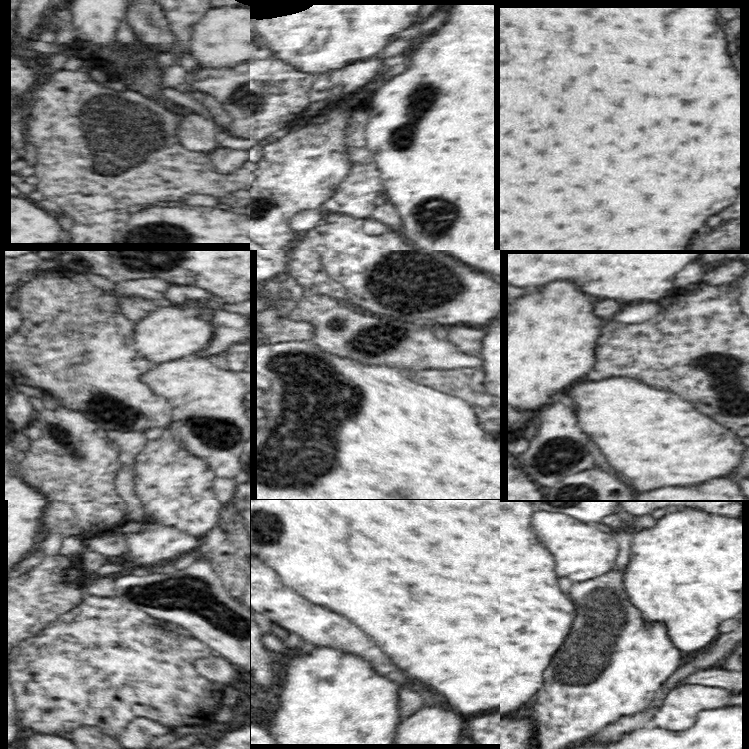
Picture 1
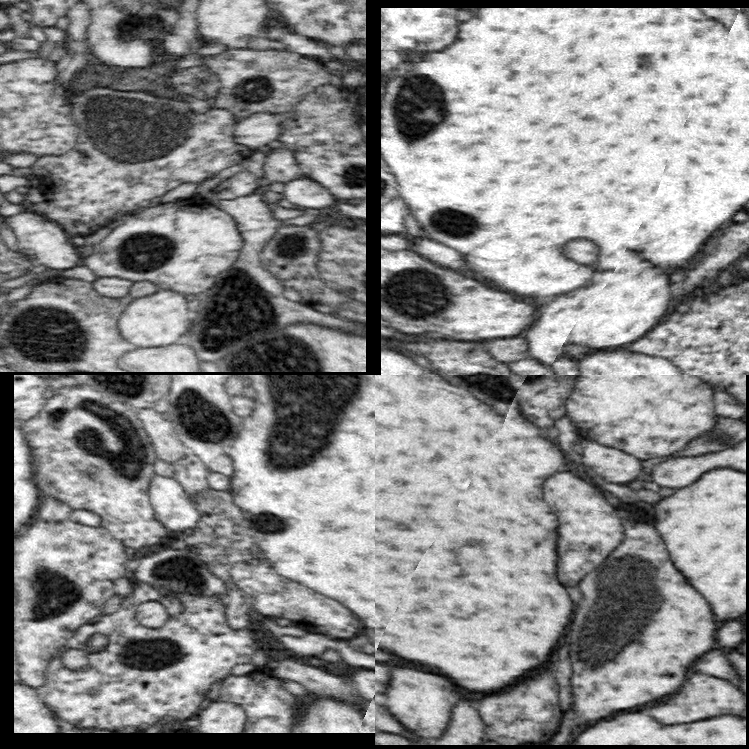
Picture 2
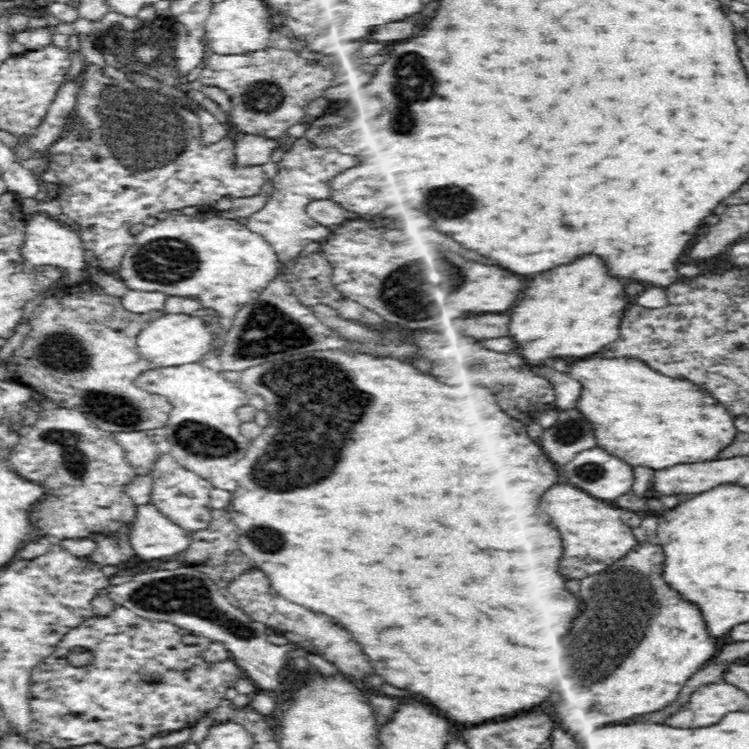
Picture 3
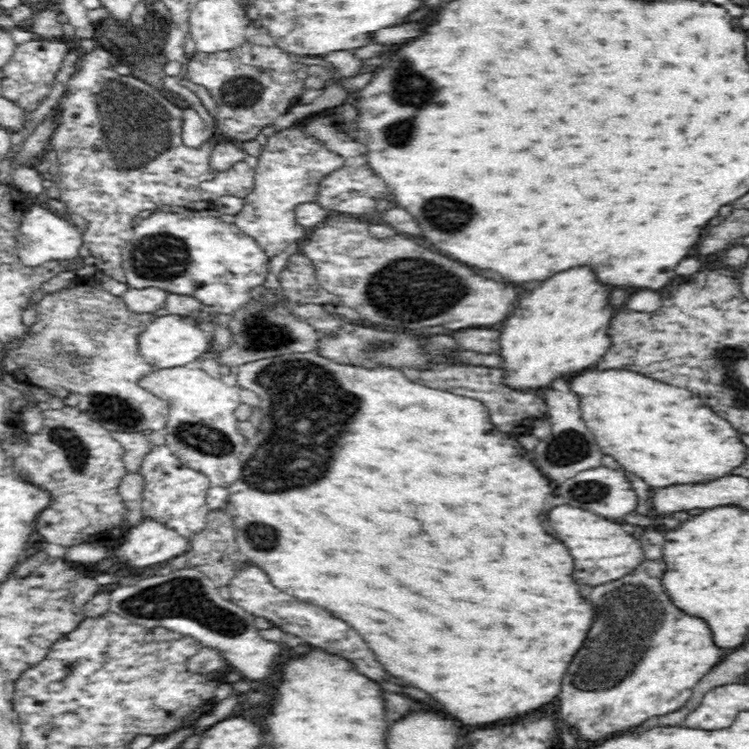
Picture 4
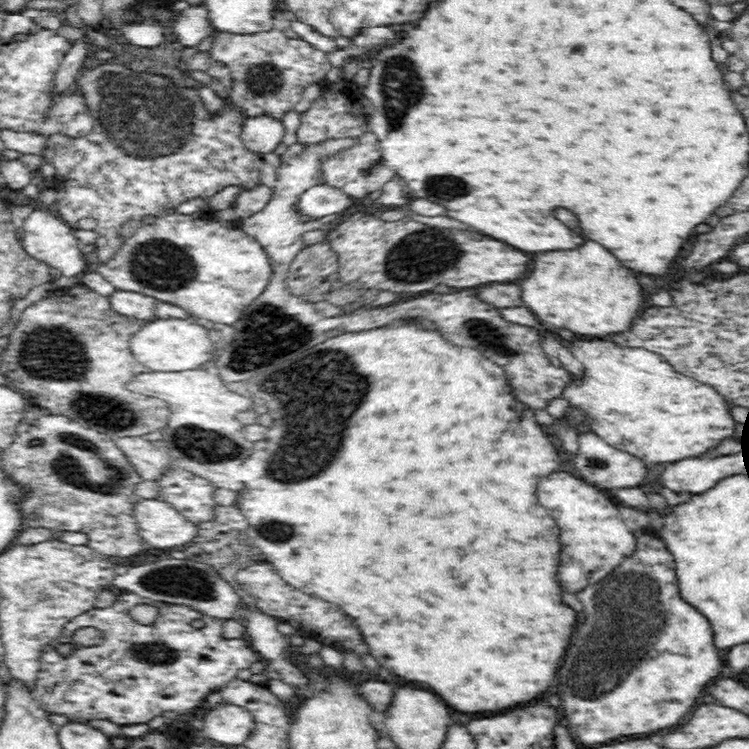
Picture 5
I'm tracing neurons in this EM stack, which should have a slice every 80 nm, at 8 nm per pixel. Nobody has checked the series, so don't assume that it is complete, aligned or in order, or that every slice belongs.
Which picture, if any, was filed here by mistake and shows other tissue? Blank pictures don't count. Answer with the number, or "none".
none

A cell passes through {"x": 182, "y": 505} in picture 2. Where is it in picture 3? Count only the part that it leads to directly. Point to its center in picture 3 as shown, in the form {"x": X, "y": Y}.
{"x": 154, "y": 537}

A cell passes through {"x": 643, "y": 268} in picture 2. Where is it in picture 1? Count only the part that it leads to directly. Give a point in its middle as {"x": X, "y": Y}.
{"x": 546, "y": 344}

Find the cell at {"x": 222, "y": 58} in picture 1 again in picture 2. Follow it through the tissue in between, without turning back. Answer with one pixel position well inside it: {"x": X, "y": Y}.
{"x": 231, "y": 14}

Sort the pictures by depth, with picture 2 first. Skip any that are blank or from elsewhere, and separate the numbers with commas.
2, 5, 3, 4, 1

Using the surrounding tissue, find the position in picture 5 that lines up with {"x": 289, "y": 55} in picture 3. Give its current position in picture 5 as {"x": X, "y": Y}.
{"x": 288, "y": 39}

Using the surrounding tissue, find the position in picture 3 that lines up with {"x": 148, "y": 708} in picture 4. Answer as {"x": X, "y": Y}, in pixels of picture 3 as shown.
{"x": 155, "y": 703}

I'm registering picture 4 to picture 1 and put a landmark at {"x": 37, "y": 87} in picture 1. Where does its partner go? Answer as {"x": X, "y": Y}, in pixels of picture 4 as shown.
{"x": 57, "y": 74}

